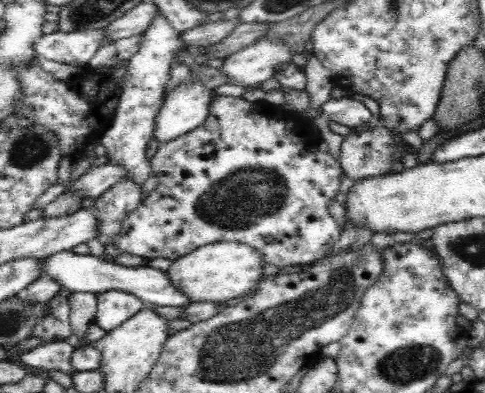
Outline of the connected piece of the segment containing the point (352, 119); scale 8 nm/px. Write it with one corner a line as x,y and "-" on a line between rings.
350,95
341,99
328,99
323,104
323,114
336,124
344,124
350,129
370,121
372,113
362,101
351,99

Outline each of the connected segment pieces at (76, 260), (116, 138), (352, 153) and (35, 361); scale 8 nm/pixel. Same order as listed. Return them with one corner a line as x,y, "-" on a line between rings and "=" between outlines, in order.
64,250
48,256
46,266
42,274
53,275
61,283
61,288
73,292
92,292
92,294
100,294
100,292
108,292
108,290
120,290
126,294
133,294
139,298
144,304
158,306
180,306
186,308
190,304
194,304
192,298
189,298
185,291
180,287
176,287
176,283
169,278
169,274
160,269
155,269
148,265
141,267
126,267
119,263
113,262
107,257
96,257
92,255
82,256
71,250
=
156,15
151,20
147,30
141,34
138,50
129,58
115,114
98,140
106,148
109,162
121,164
126,179
134,180
140,187
152,176
151,164
146,159
146,148
153,136
158,109
164,102
164,87
170,78
170,64
175,62
174,54
184,47
184,39
164,15
=
379,124
370,129
348,133
341,144
338,161
345,176
356,184
366,178
391,173
394,150
397,147
393,134
=
66,340
60,342
48,342
26,351
18,363
24,363
30,370
42,368
45,370
60,370
70,376
77,370
71,367
71,352
73,346

